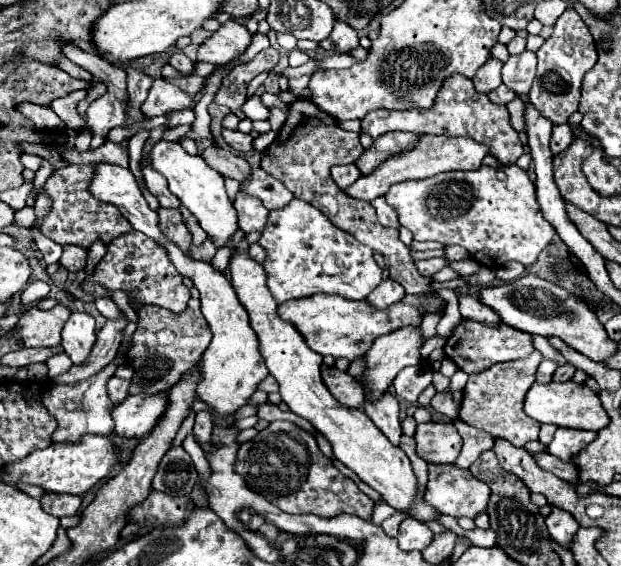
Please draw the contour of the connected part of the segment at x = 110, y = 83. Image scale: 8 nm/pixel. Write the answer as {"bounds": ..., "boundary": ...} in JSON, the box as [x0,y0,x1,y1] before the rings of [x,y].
{"bounds":[63,42,127,150],"boundary":[[[65,42],[65,44],[63,44],[63,56],[69,58],[71,62],[75,62],[77,66],[85,68],[87,72],[91,72],[93,78],[97,78],[97,80],[101,80],[101,82],[107,84],[107,94],[103,94],[101,98],[97,98],[97,100],[89,106],[89,112],[85,114],[87,124],[89,124],[89,128],[93,130],[93,140],[91,140],[89,150],[95,150],[95,148],[99,148],[99,146],[105,142],[105,136],[107,136],[107,132],[109,132],[111,128],[125,124],[127,72],[125,72],[123,68],[117,68],[117,66],[113,66],[113,64],[107,64],[107,60],[103,60],[101,56],[97,56],[97,54],[93,54],[93,52],[85,52],[85,50],[77,48],[75,44],[67,44],[67,42]]]}

